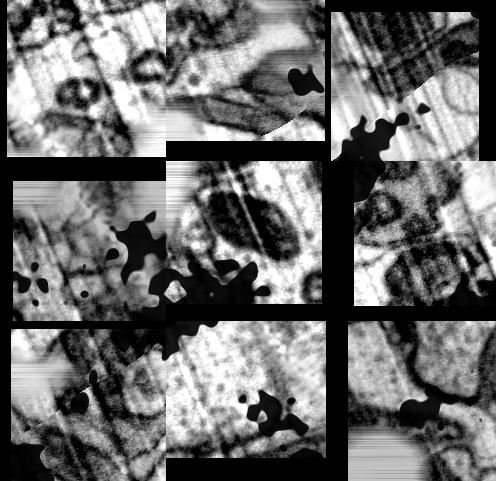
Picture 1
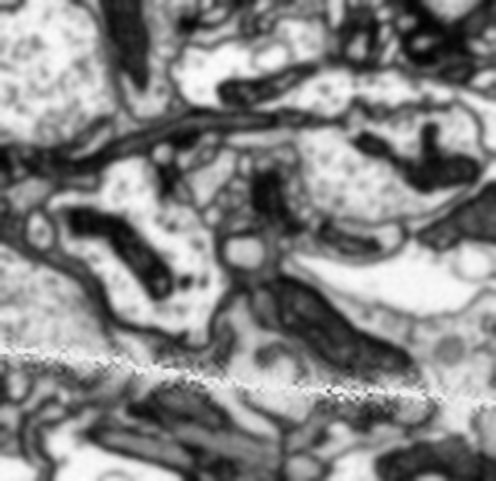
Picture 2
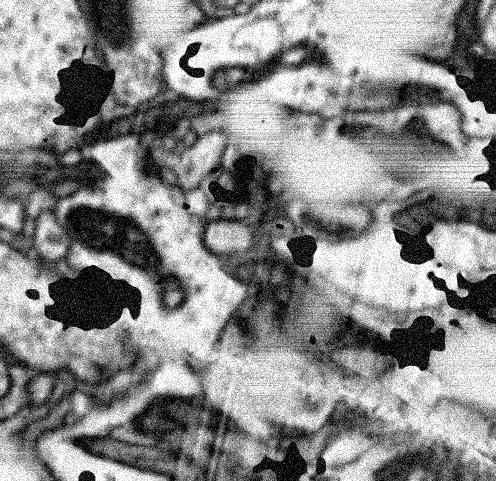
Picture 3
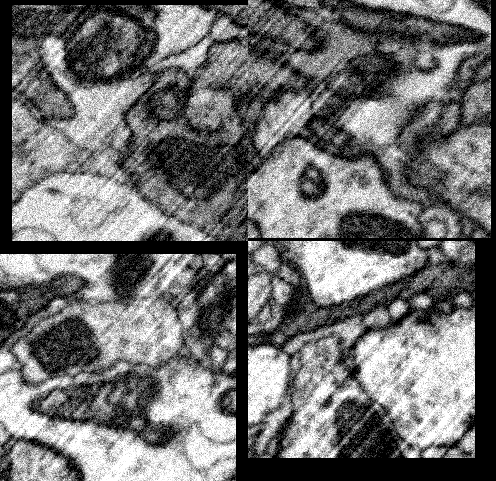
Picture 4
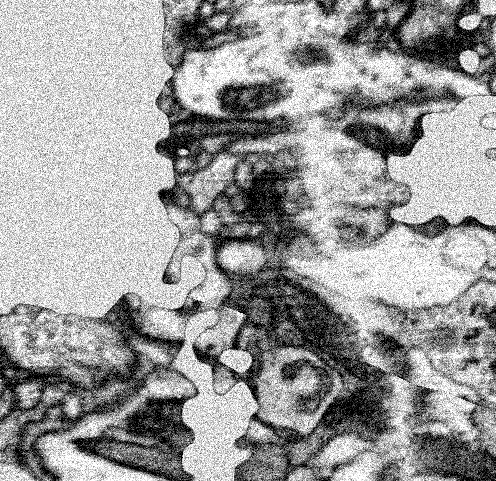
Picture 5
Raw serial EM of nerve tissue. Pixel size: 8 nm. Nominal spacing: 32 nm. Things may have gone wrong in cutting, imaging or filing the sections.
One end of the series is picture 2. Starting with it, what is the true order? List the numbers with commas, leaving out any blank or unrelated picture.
2, 5, 3, 1, 4

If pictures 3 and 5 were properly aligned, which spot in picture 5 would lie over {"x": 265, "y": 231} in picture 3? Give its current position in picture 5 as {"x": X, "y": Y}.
{"x": 279, "y": 250}

